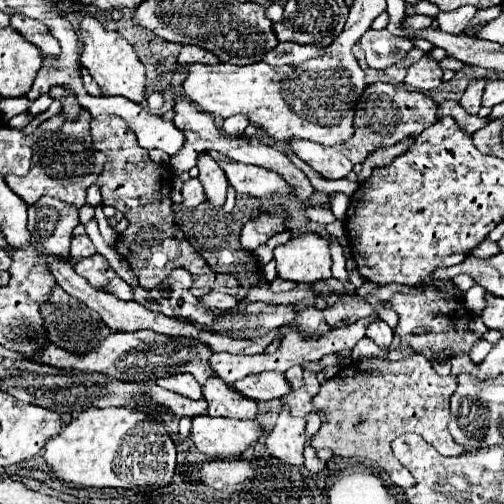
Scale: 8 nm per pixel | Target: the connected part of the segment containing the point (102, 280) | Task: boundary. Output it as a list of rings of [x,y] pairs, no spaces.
[[[100,254],[82,258],[80,262],[74,264],[74,270],[76,270],[76,274],[80,274],[82,278],[86,278],[94,288],[100,288],[100,290],[106,290],[108,282],[116,278],[116,272],[108,266],[106,258],[100,256]]]

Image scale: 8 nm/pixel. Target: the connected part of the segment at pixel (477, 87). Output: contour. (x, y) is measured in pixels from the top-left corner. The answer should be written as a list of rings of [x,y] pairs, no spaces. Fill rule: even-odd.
[[[474,80],[470,86],[468,86],[468,90],[464,92],[464,96],[462,96],[462,106],[468,110],[468,112],[476,112],[476,108],[478,108],[478,102],[480,102],[480,98],[482,98],[482,88],[486,86],[486,80]]]

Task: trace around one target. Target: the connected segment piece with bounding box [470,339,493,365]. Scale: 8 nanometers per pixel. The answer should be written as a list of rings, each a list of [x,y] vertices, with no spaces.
[[[479,340],[470,352],[471,360],[476,364],[480,364],[482,360],[487,356],[488,352],[492,349],[493,344],[486,342],[486,340]]]

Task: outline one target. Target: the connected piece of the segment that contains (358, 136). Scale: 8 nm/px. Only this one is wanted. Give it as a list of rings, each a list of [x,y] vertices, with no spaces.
[[[372,84],[366,88],[364,96],[356,104],[356,118],[354,118],[354,136],[340,144],[340,146],[322,146],[308,140],[294,140],[290,142],[290,148],[294,154],[310,164],[316,172],[320,172],[328,180],[346,178],[348,172],[352,172],[354,164],[362,164],[372,152],[378,148],[394,146],[406,138],[416,138],[424,128],[432,126],[438,120],[438,104],[420,92],[408,92],[400,86],[392,84]]]

